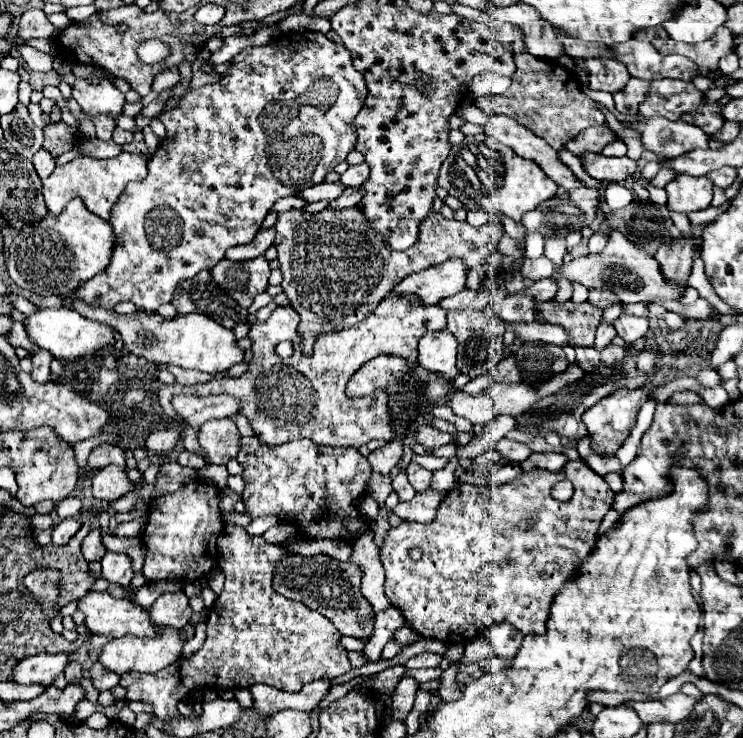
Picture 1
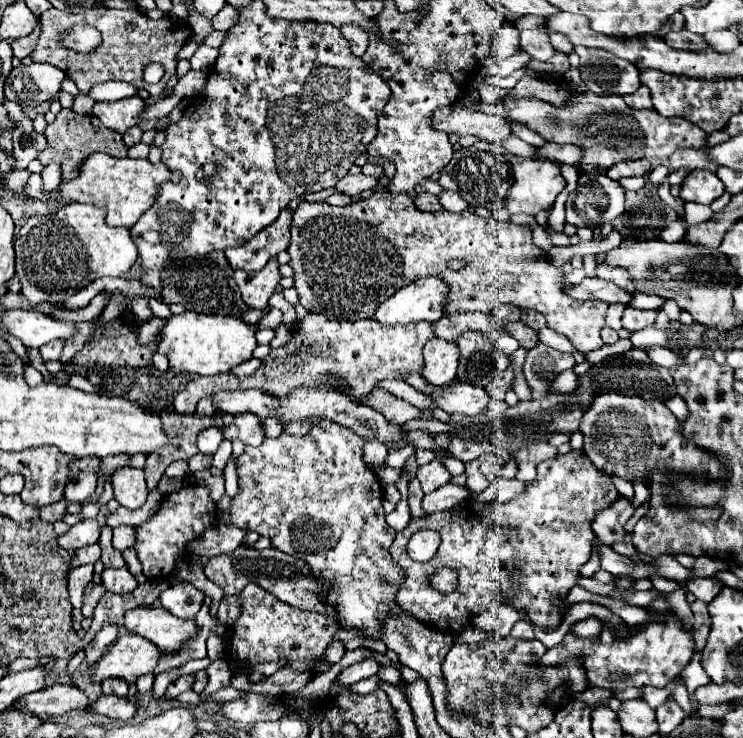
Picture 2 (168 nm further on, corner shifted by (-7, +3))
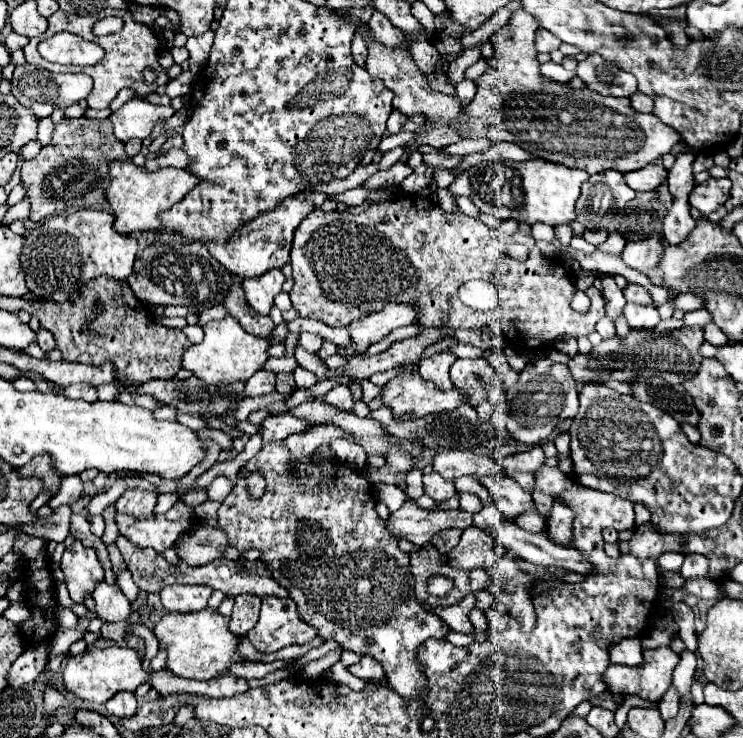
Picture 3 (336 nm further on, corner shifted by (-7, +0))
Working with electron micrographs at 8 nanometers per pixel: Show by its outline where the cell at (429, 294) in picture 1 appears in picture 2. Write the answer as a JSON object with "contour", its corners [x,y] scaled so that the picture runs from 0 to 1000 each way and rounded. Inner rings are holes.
{"contour":[[[588,375],[561,378],[515,408],[502,432],[513,440],[548,440],[556,435],[588,435],[596,430],[602,383]]]}

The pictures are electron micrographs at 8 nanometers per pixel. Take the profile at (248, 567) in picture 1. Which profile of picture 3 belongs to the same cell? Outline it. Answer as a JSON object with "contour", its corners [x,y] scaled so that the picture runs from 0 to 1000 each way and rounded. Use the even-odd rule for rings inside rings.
{"contour":[[[354,810],[349,843],[332,864],[349,883],[373,883],[389,873],[410,873],[427,862],[427,851],[402,837],[392,810]]]}

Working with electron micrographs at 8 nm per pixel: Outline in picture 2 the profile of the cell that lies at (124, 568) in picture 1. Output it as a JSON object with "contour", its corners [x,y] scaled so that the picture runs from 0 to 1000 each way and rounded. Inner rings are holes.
{"contour":[[[171,768],[166,771],[141,771],[136,776],[139,795],[149,804],[176,804],[184,795],[182,782],[174,776]]]}

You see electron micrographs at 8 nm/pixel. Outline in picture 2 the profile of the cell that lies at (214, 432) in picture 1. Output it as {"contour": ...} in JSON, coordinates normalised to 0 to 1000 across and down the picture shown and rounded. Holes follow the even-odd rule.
{"contour":[[[341,560],[319,562],[316,570],[303,581],[303,595],[308,595],[308,598],[324,595],[330,603],[341,603],[341,606],[351,603],[357,595],[354,573]]]}

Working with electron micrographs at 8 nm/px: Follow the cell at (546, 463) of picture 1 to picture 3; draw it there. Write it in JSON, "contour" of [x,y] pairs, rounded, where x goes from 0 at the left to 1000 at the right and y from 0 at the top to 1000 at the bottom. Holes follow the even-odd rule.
{"contour":[[[717,604],[709,612],[699,612],[690,618],[682,618],[674,631],[677,637],[690,645],[699,659],[709,667],[720,664],[720,640],[734,629],[734,615],[728,610],[728,604]]]}

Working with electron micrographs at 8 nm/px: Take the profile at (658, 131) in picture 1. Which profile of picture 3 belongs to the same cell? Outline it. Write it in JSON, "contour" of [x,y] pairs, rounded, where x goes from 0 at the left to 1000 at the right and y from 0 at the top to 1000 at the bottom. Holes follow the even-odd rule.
{"contour":[[[696,14],[685,30],[661,49],[666,79],[655,98],[639,111],[642,127],[626,144],[629,187],[661,187],[699,195],[723,214],[779,228],[790,236],[812,230],[849,233],[860,230],[917,192],[917,182],[892,168],[882,154],[855,152],[844,133],[806,130],[803,125],[769,122],[763,114],[747,114],[725,100],[720,41],[725,30]]]}

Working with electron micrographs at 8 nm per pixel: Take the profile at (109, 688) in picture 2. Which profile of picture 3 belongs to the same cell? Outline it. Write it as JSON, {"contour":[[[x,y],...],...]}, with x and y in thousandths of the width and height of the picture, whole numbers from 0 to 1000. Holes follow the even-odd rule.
{"contour":[[[157,938],[155,943],[149,943],[144,951],[141,951],[141,959],[144,959],[144,967],[147,970],[179,970],[182,962],[184,962],[184,949],[182,949],[182,940],[179,938]]]}

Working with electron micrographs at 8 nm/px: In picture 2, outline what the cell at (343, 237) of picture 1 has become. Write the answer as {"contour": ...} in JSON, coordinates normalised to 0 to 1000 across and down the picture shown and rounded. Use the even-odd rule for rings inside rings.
{"contour":[[[505,259],[494,272],[489,275],[470,275],[464,280],[445,280],[440,275],[405,275],[400,283],[397,283],[397,291],[394,291],[394,305],[392,305],[392,332],[389,332],[389,346],[392,346],[392,362],[394,362],[394,381],[397,381],[397,392],[402,397],[402,411],[416,421],[416,424],[432,424],[443,432],[464,432],[464,435],[475,435],[475,432],[489,432],[489,430],[497,430],[497,411],[515,411],[521,402],[526,402],[529,397],[534,397],[542,386],[550,386],[553,381],[561,381],[564,375],[591,375],[596,381],[602,381],[604,386],[604,400],[602,400],[602,408],[599,408],[599,419],[596,424],[599,427],[610,427],[610,424],[639,424],[639,421],[647,421],[647,424],[661,424],[666,416],[672,413],[680,413],[680,411],[688,411],[699,419],[717,419],[728,427],[734,427],[734,435],[736,435],[736,443],[760,454],[771,470],[779,476],[779,478],[793,478],[793,476],[801,476],[806,470],[812,470],[812,462],[809,462],[809,454],[806,449],[812,446],[814,440],[814,421],[817,421],[817,411],[814,408],[806,408],[806,405],[795,405],[795,408],[771,408],[760,392],[763,392],[763,381],[755,370],[755,362],[747,362],[739,351],[736,351],[736,343],[731,343],[725,335],[717,332],[715,327],[715,310],[712,308],[701,308],[701,305],[693,305],[693,302],[672,302],[669,297],[658,294],[658,297],[650,297],[645,291],[639,291],[637,286],[620,286],[620,289],[604,289],[604,286],[585,286],[585,289],[575,289],[575,286],[564,286],[556,275],[556,267],[548,264],[548,262],[515,262],[515,259]],[[607,351],[626,351],[631,354],[629,364],[612,370],[602,362],[602,354]]]}

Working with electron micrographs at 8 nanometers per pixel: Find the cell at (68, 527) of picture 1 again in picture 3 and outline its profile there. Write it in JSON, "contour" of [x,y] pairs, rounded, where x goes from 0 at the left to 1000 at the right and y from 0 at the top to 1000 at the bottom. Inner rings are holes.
{"contour":[[[101,732],[82,756],[82,772],[96,810],[104,818],[112,818],[117,802],[125,802],[128,791],[139,786],[139,770],[131,759],[131,751],[122,740],[112,740],[109,732]]]}

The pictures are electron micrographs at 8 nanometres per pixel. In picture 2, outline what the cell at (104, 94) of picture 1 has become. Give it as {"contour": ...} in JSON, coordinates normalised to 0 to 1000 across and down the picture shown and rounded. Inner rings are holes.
{"contour":[[[174,131],[160,137],[128,140],[125,156],[147,175],[168,180],[171,175],[190,167],[190,153],[195,150],[195,137],[190,131]]]}

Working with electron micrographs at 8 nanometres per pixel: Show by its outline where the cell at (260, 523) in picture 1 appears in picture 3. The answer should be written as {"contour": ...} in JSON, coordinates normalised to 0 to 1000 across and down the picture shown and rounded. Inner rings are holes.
{"contour":[[[276,707],[262,710],[257,718],[246,721],[246,726],[236,734],[236,748],[254,767],[276,767],[297,756],[306,743],[306,721],[297,715],[287,715]]]}

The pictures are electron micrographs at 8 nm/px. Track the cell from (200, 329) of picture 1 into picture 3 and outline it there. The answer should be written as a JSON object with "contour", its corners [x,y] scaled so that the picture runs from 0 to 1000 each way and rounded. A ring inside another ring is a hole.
{"contour":[[[303,428],[297,434],[284,434],[273,442],[276,458],[268,466],[260,466],[246,480],[246,499],[257,501],[265,512],[271,512],[276,520],[292,520],[292,518],[332,518],[346,501],[354,499],[357,488],[362,485],[359,472],[362,463],[357,458],[341,455],[324,444],[324,439],[314,428]]]}

